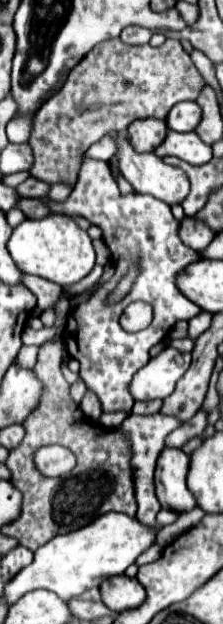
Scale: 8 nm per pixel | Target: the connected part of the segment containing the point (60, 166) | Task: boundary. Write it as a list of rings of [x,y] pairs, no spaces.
[[[121,39],[117,41],[105,41],[103,45],[97,45],[67,77],[65,85],[37,111],[33,121],[33,133],[29,137],[29,145],[35,155],[35,163],[31,167],[31,175],[53,185],[53,183],[65,183],[69,187],[75,187],[79,177],[79,167],[83,161],[85,151],[99,141],[109,131],[125,133],[127,127],[135,119],[165,119],[167,113],[175,103],[181,101],[195,101],[199,91],[203,89],[205,81],[197,67],[193,65],[189,53],[181,47],[179,41],[167,39],[163,45],[127,45]]]

